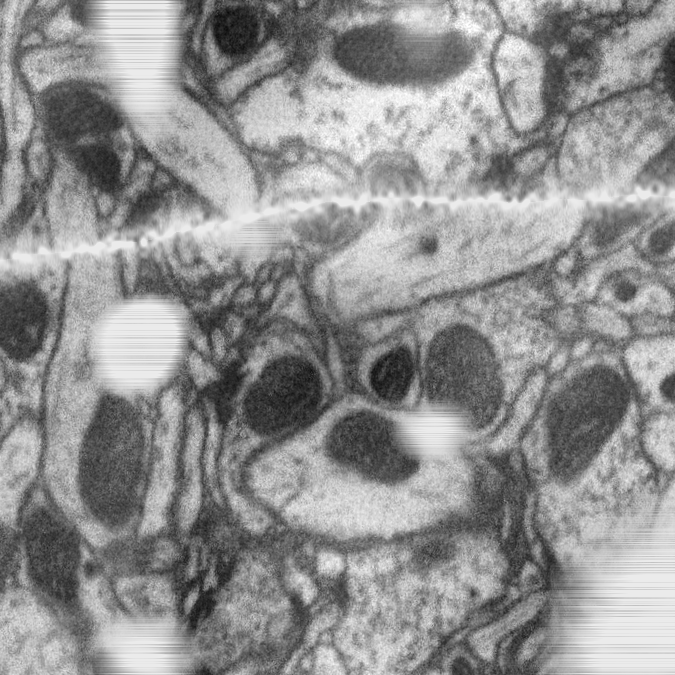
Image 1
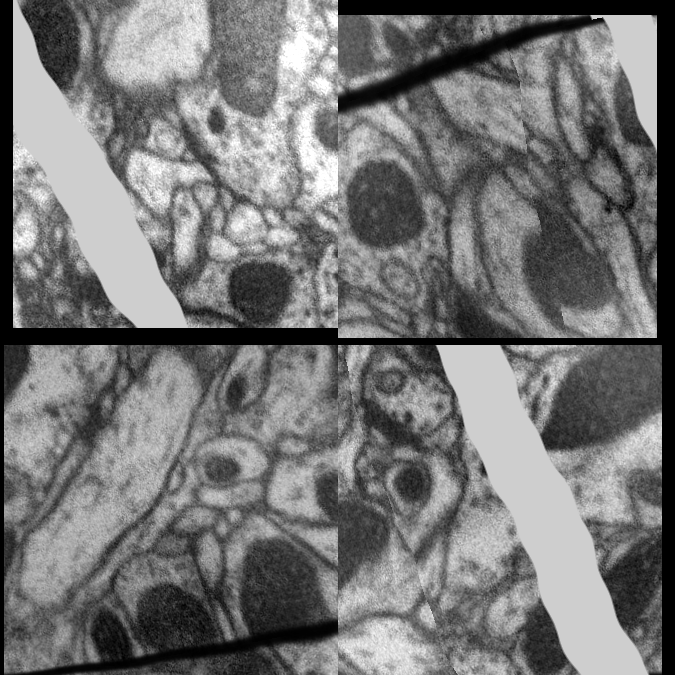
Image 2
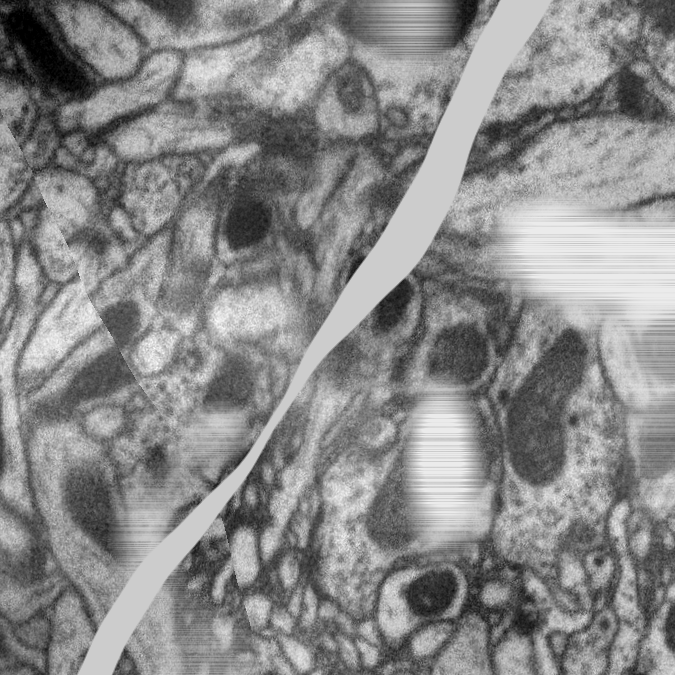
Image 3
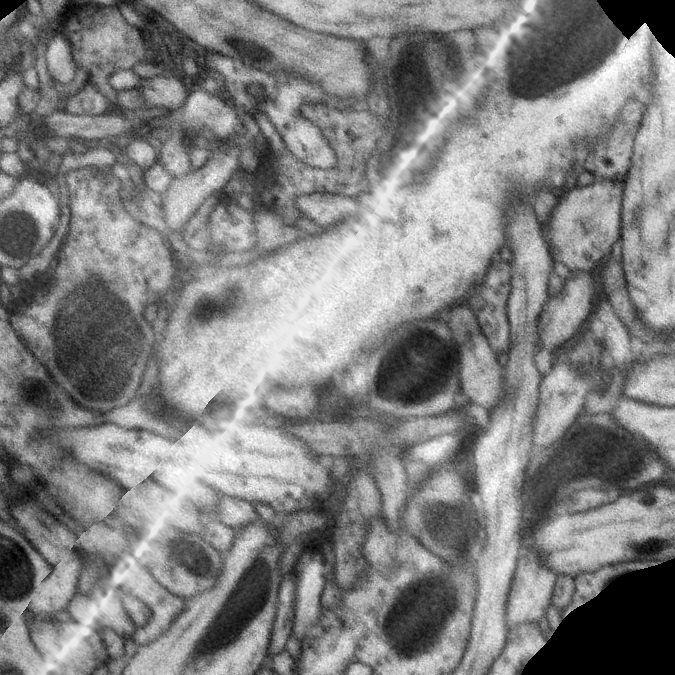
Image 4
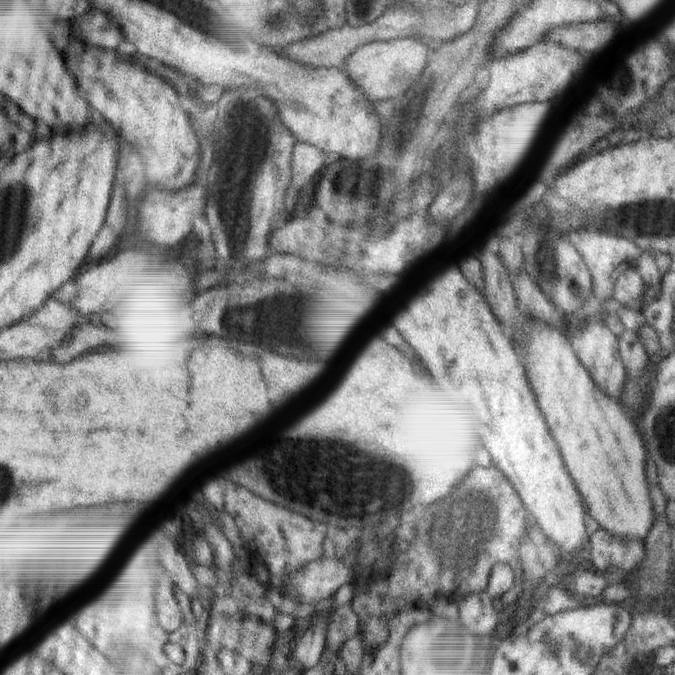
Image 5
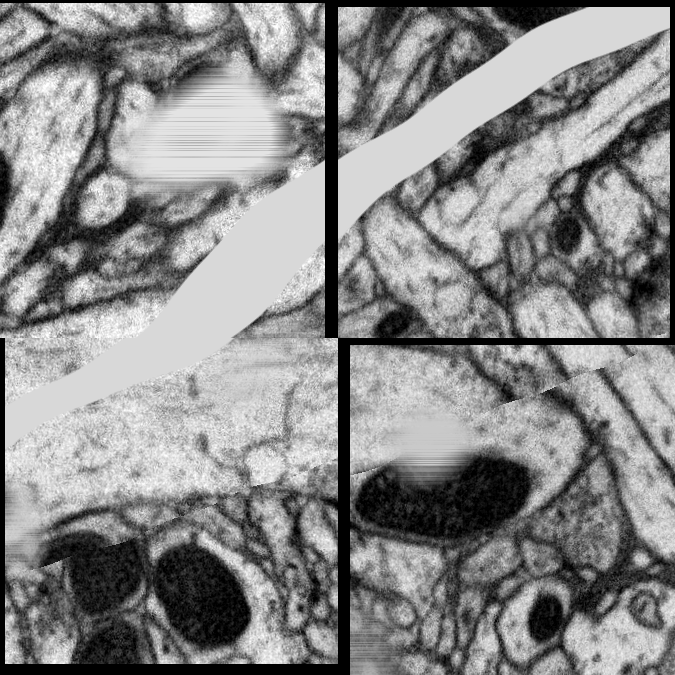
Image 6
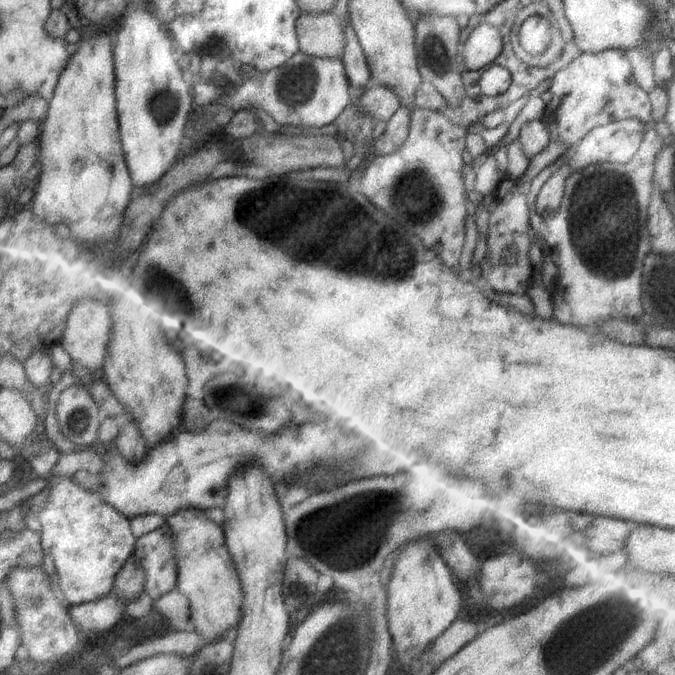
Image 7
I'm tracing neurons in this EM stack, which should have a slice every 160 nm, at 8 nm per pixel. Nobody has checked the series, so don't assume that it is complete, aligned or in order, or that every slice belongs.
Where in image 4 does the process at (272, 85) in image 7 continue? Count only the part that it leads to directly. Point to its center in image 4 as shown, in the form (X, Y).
(22, 223)

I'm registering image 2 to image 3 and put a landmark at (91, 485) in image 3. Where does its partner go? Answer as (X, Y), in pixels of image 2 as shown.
(577, 266)

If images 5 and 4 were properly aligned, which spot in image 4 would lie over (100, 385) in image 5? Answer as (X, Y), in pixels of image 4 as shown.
(533, 196)

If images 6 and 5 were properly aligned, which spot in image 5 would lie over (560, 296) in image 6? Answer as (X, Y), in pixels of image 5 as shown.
(533, 295)

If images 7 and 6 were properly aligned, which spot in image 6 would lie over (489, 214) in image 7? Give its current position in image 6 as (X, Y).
(311, 559)

